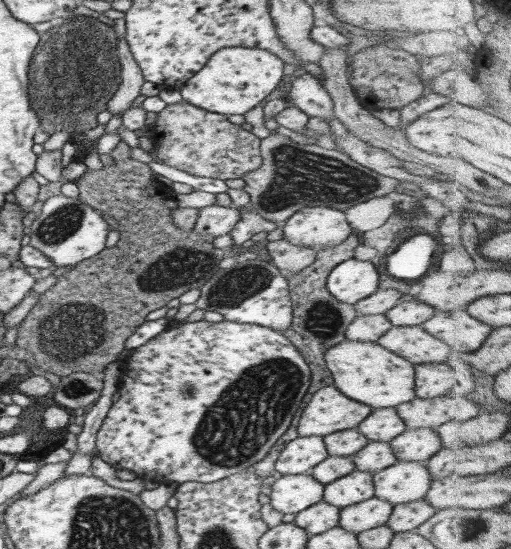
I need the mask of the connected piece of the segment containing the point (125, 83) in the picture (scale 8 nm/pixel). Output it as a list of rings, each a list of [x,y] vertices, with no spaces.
[[[116,37],[116,58],[120,66],[119,85],[109,101],[106,110],[112,115],[122,115],[129,109],[129,104],[141,91],[141,84],[145,83],[141,71],[137,68],[128,45],[123,37]]]

